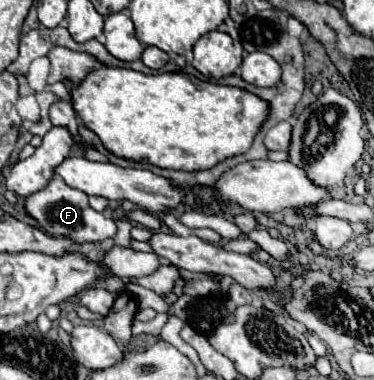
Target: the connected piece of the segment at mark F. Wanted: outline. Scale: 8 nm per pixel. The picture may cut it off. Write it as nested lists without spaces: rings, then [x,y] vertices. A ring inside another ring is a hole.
[[[51,178],[51,182],[41,192],[31,194],[25,200],[25,208],[39,222],[39,226],[51,236],[71,236],[73,240],[103,242],[103,240],[113,238],[117,232],[117,226],[111,218],[107,218],[101,212],[95,212],[89,206],[87,196],[81,190],[67,186],[61,178]]]

